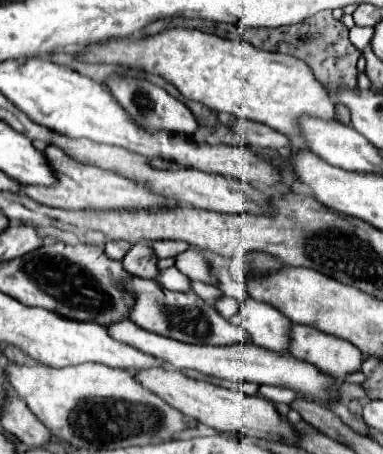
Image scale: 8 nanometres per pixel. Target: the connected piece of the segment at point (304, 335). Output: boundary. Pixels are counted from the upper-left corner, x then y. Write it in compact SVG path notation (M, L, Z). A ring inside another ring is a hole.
M292 325L292 347L288 347L288 353L316 365L336 379L342 379L362 365L358 347L308 325Z

